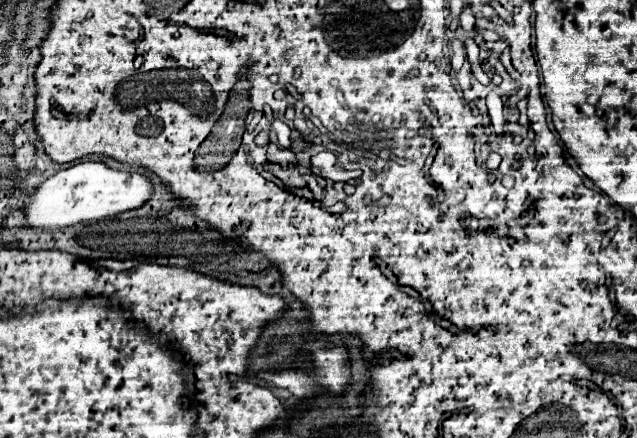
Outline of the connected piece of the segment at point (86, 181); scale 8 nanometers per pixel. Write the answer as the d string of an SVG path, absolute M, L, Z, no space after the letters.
M86 160L78 162L66 170L60 170L48 178L36 192L26 194L26 212L30 228L34 230L58 230L74 226L84 220L110 218L128 210L144 206L152 198L152 182L142 172L112 170L102 162Z

